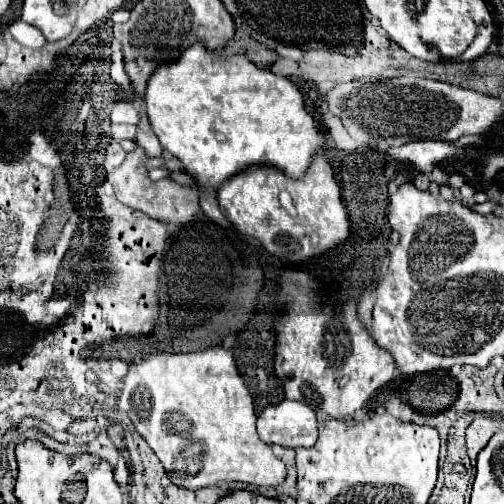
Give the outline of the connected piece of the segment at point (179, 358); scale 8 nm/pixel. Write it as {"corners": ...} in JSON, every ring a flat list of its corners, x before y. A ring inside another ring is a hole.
{"corners":[[221,346,217,348,207,348,207,350,201,350,201,352,193,352,193,354,149,354,147,358,143,358,143,362,139,364,133,364,125,376,125,384,123,384,123,390,121,390,121,396,117,400,117,406,121,412,125,412,135,430,145,438,145,442,151,446,151,450,157,454,159,462,163,464,169,480,179,486,179,488,189,488,189,490,199,490,199,488,207,488,207,486,215,486,223,480,227,482,241,482,241,484,251,484,251,486,261,486,261,488,271,488,271,486,281,486,285,482,285,476,287,476,287,470,285,470,285,464,273,454,271,446,269,444,263,444,255,432,255,410,253,410,253,398,243,382,243,378,239,376,237,372,237,366,235,366,235,360,233,360,233,354]]}

